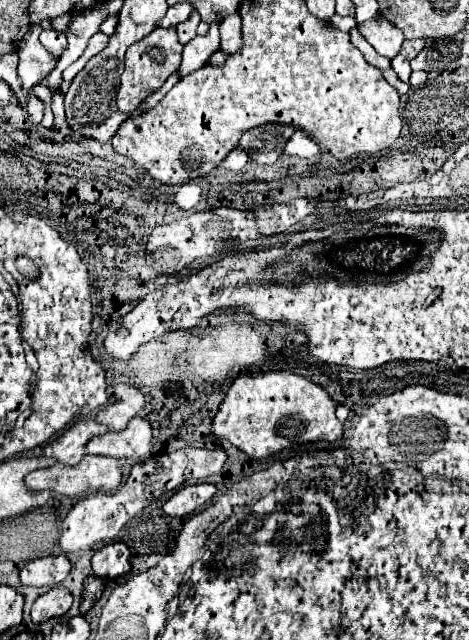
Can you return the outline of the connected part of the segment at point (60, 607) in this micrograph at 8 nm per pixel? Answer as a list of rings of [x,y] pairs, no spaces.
[[[53,588],[35,600],[33,610],[31,610],[31,620],[35,624],[41,624],[49,618],[63,616],[69,612],[71,602],[73,602],[73,596],[67,588]]]

